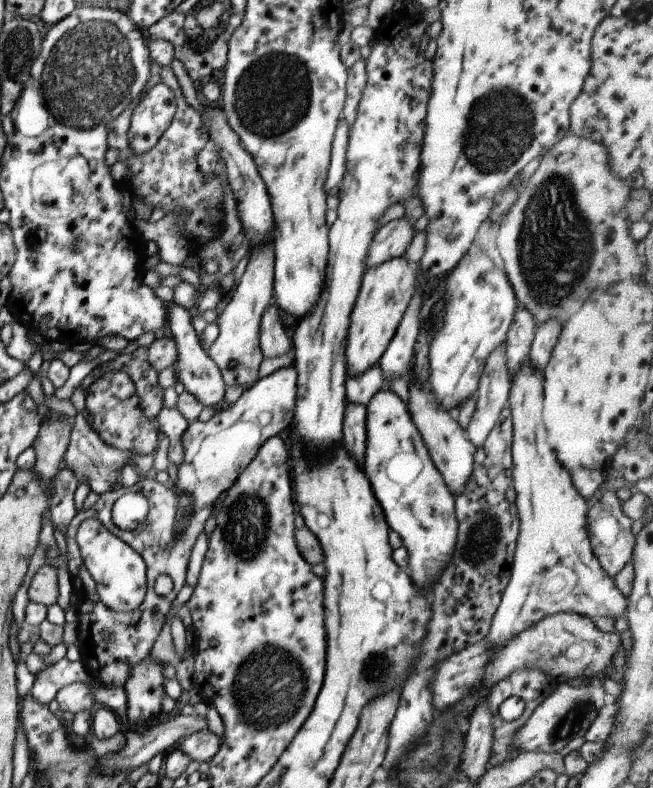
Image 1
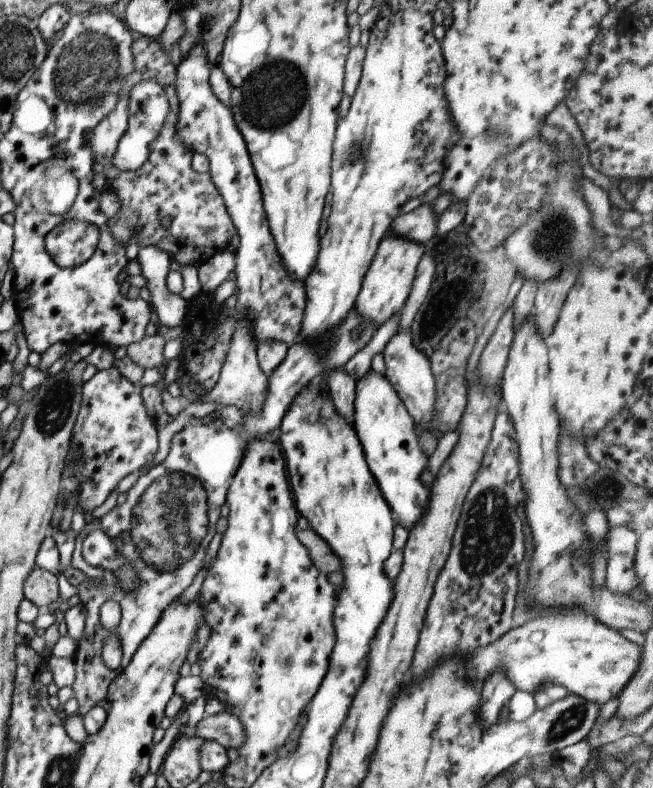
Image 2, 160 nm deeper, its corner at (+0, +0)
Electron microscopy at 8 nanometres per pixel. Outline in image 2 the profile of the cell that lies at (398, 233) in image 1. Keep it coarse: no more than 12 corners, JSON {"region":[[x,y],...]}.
{"region":[[432,203],[400,212],[387,231],[425,244],[436,234]]}

